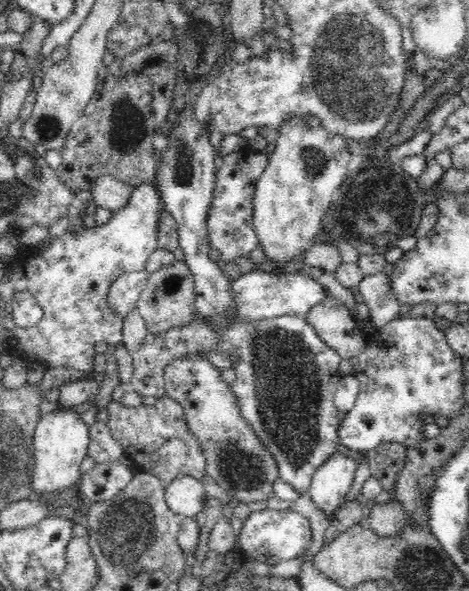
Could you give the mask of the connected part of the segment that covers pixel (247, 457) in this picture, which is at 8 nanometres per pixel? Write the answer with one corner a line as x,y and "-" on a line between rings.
200,355
176,357
164,369
165,396
173,398
183,406
189,432
197,438
206,459
205,472
216,480
222,490
226,490
230,498
243,503
268,500
273,495
274,483
279,479
278,465
272,453
268,451
262,440
252,430
248,421
242,417
236,394
224,380
220,369
214,367
212,361

